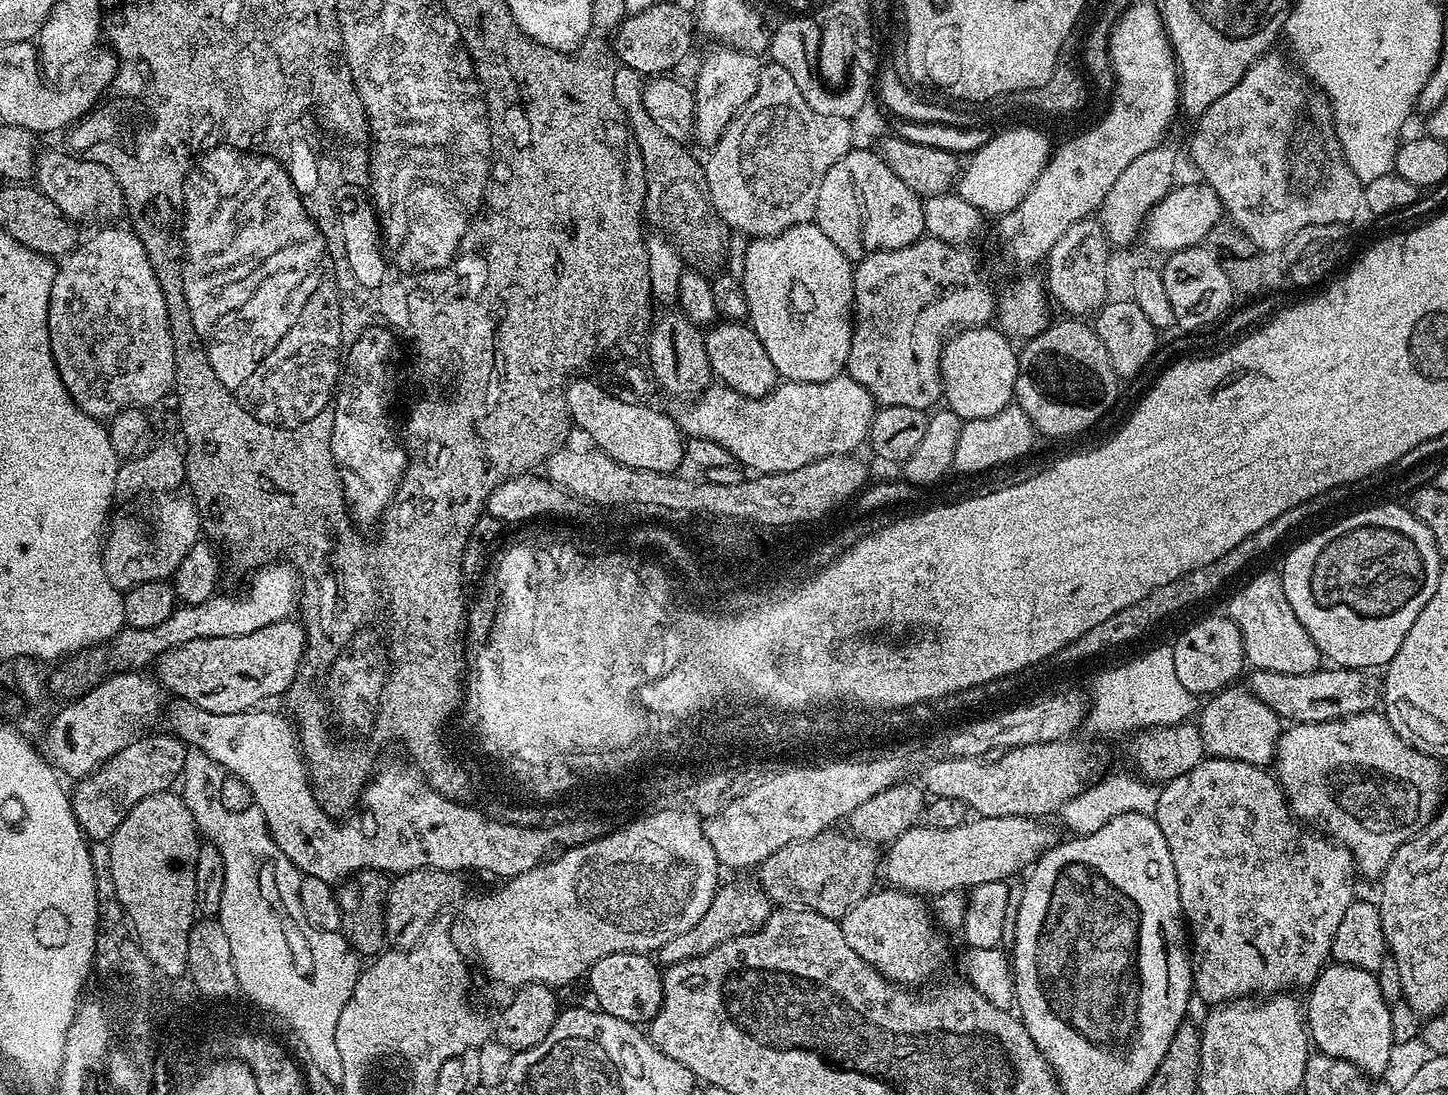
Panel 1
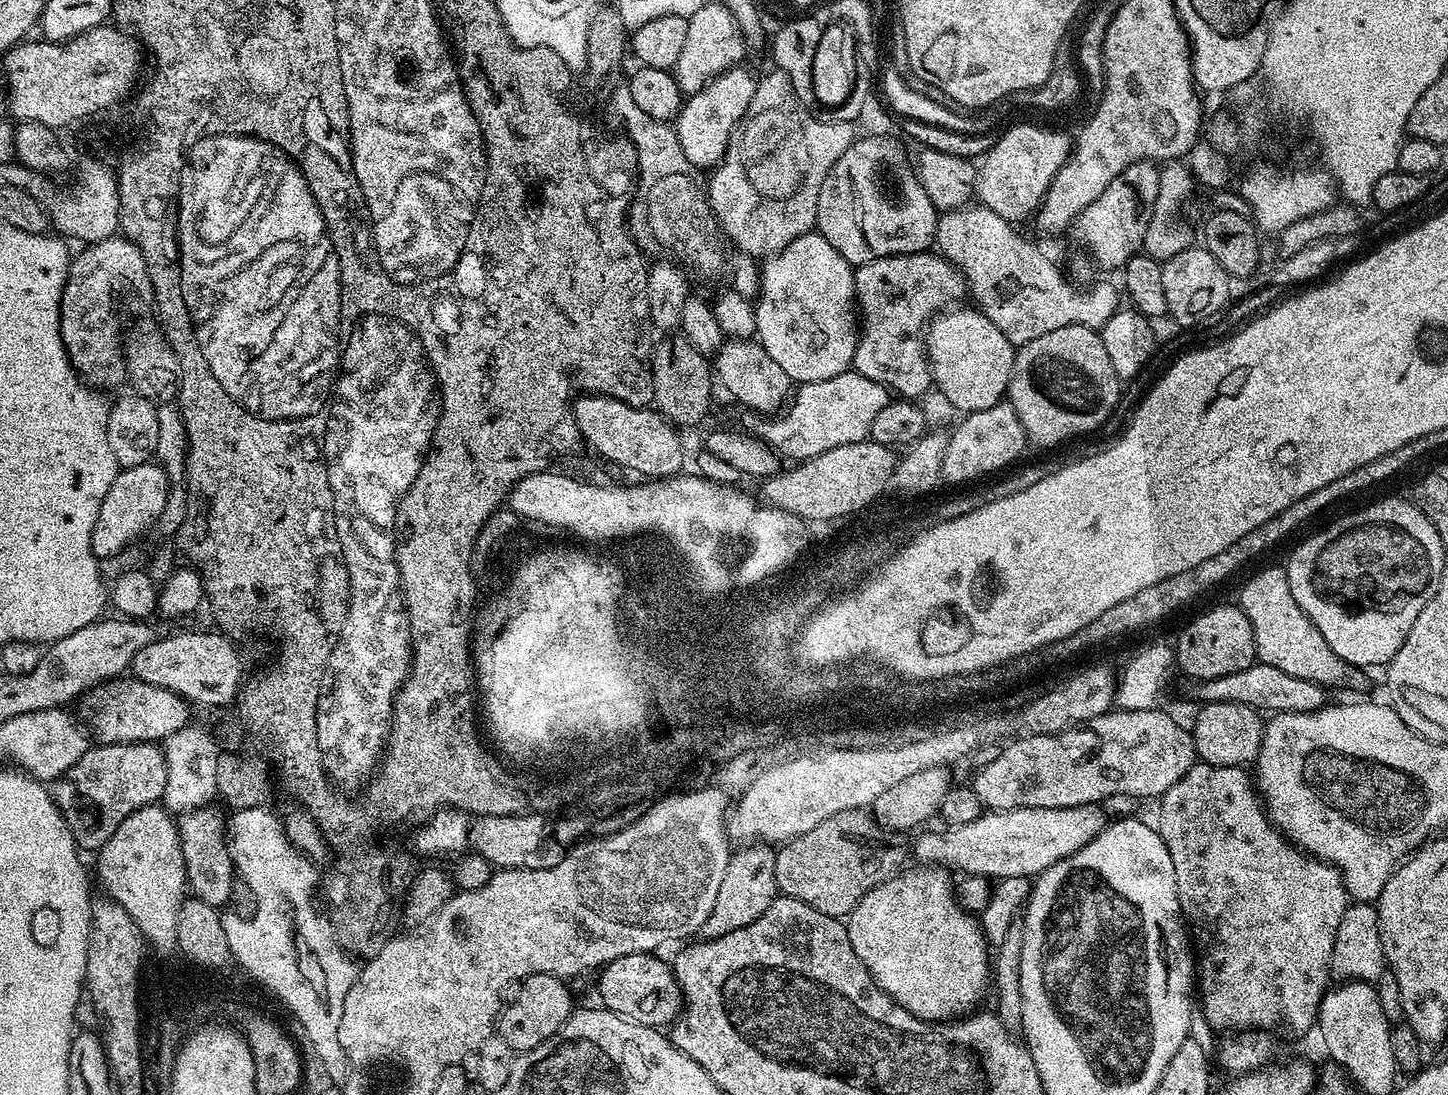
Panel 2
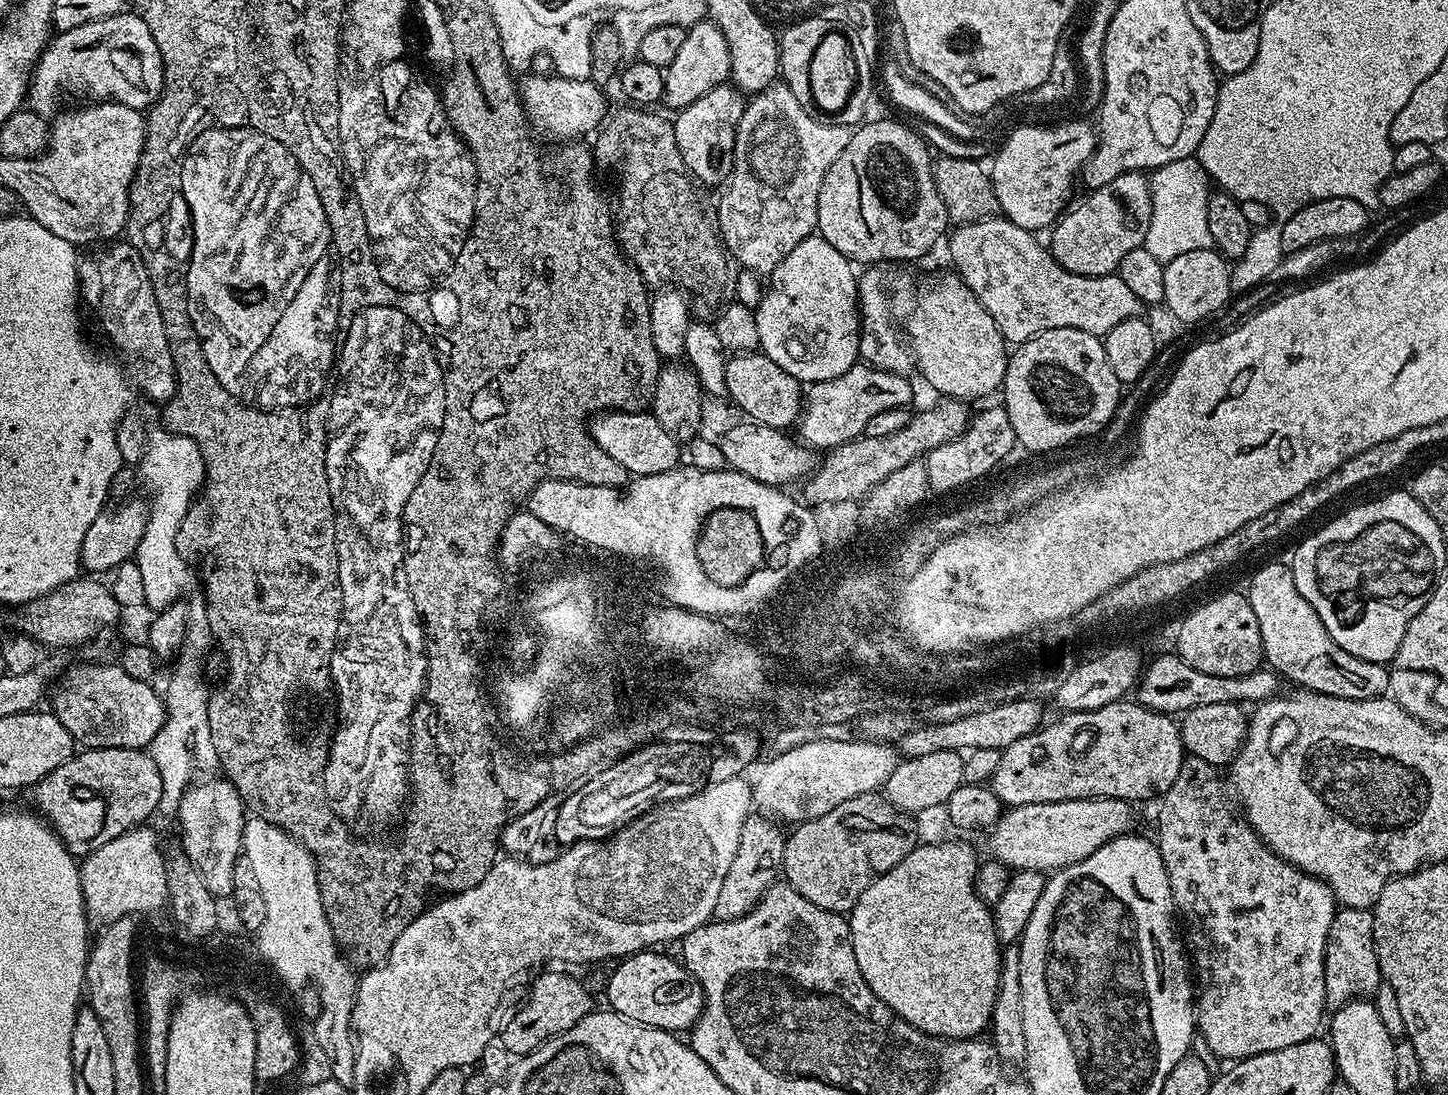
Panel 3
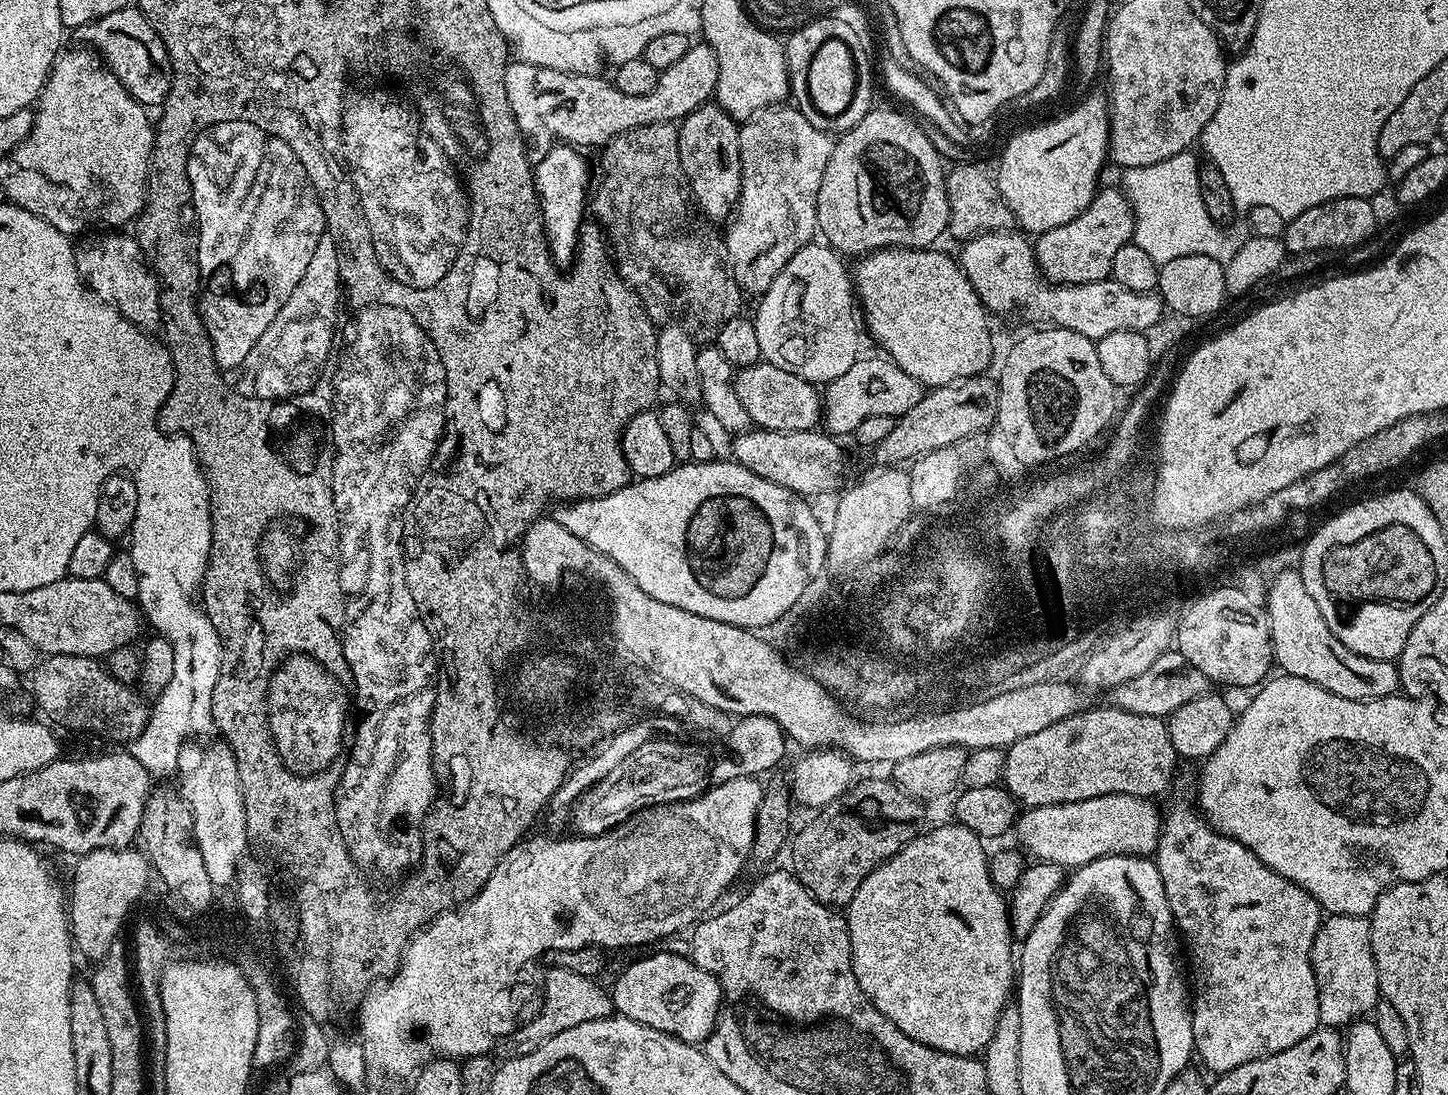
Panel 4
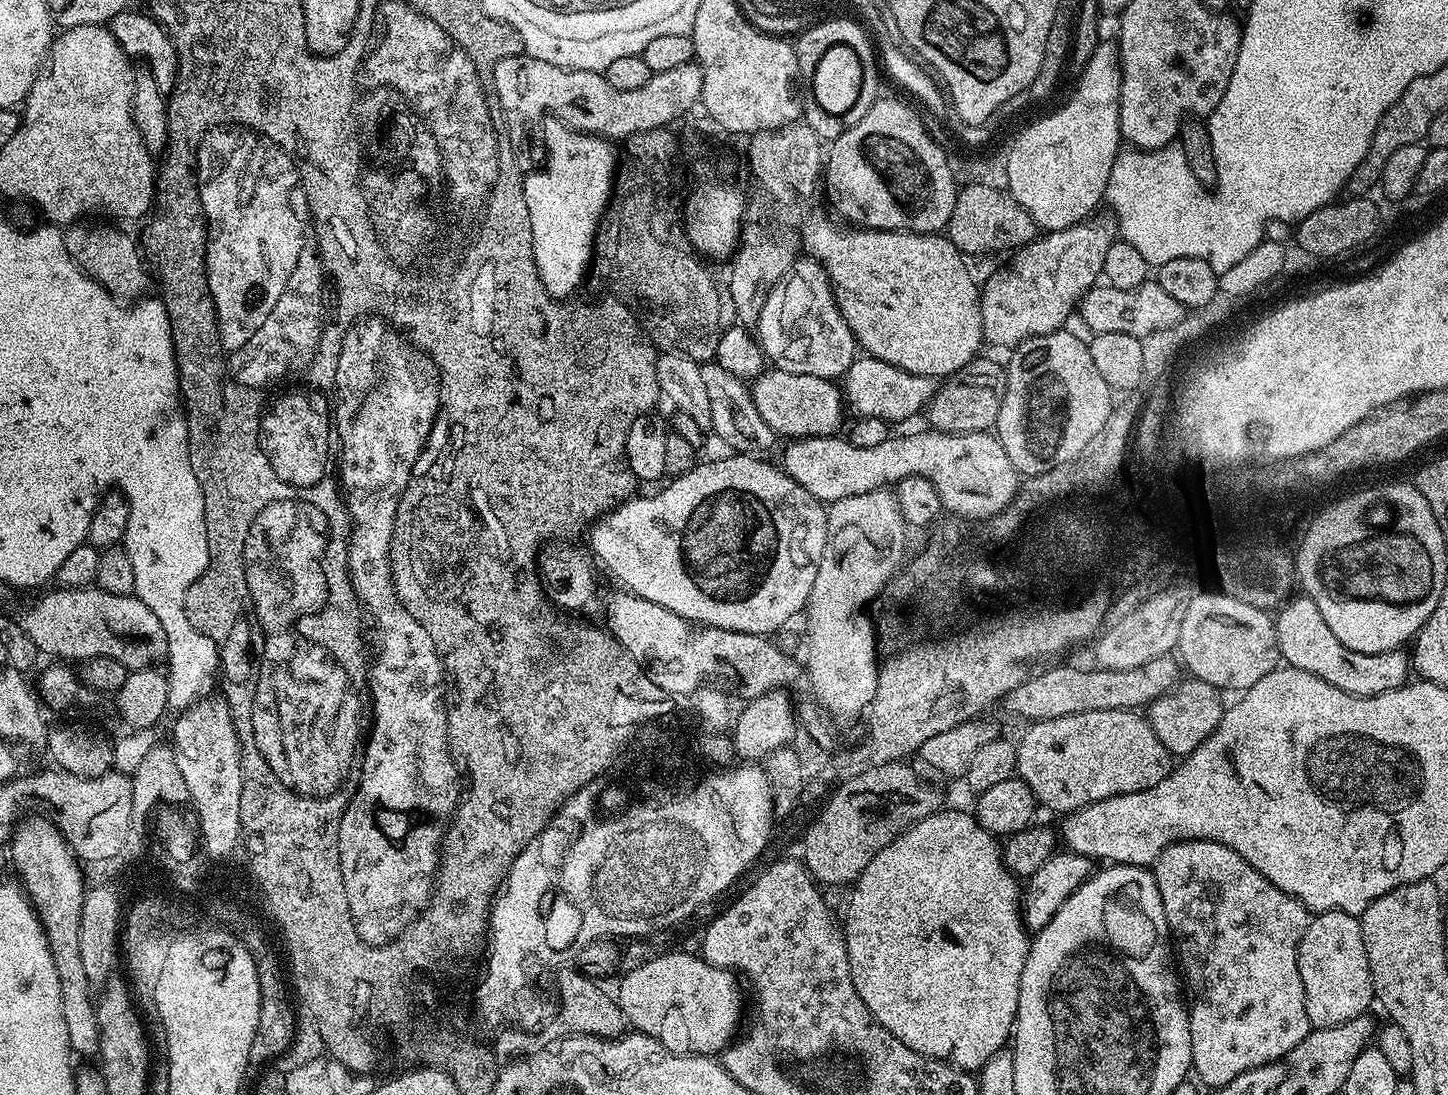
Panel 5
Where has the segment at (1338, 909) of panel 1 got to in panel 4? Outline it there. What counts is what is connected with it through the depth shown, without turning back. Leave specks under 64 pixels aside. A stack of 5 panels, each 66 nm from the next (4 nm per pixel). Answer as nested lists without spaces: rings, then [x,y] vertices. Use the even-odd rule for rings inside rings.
[[[1176,804],[1166,812],[1160,825],[1160,841],[1156,843],[1154,859],[1158,866],[1158,874],[1162,874],[1162,886],[1166,890],[1166,902],[1172,911],[1175,931],[1182,937],[1182,944],[1184,940],[1185,946],[1188,947],[1188,960],[1192,963],[1192,976],[1190,972],[1190,984],[1194,989],[1194,995],[1190,1000],[1194,1034],[1192,1047],[1198,1060],[1200,1056],[1201,1062],[1205,1064],[1203,1067],[1209,1073],[1212,1071],[1212,1074],[1223,1074],[1263,1056],[1277,1056],[1282,1050],[1294,1046],[1294,1042],[1302,1042],[1306,1034],[1321,1027],[1318,1014],[1318,988],[1312,970],[1312,947],[1322,923],[1322,909],[1309,892],[1302,890],[1302,886],[1270,870],[1270,866],[1259,860],[1249,848],[1242,846],[1242,842],[1224,836],[1221,832],[1215,832],[1193,805],[1192,808],[1188,804]]]

